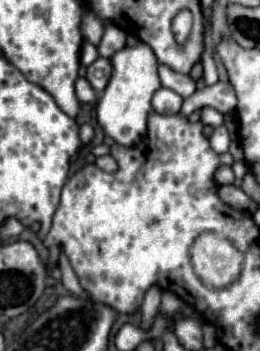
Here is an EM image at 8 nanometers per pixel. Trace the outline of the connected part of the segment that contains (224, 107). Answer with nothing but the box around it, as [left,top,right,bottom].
[181,81,237,115]

